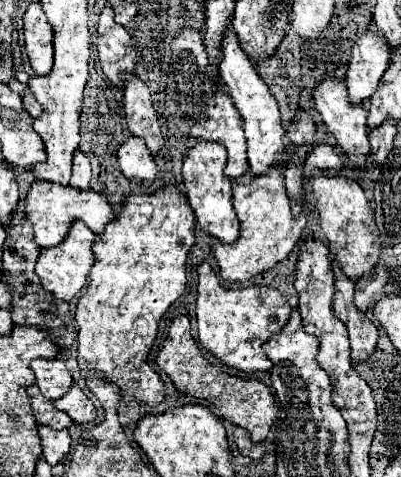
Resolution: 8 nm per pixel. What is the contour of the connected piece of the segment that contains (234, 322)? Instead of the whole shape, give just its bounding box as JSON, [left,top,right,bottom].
[196,261,290,373]

